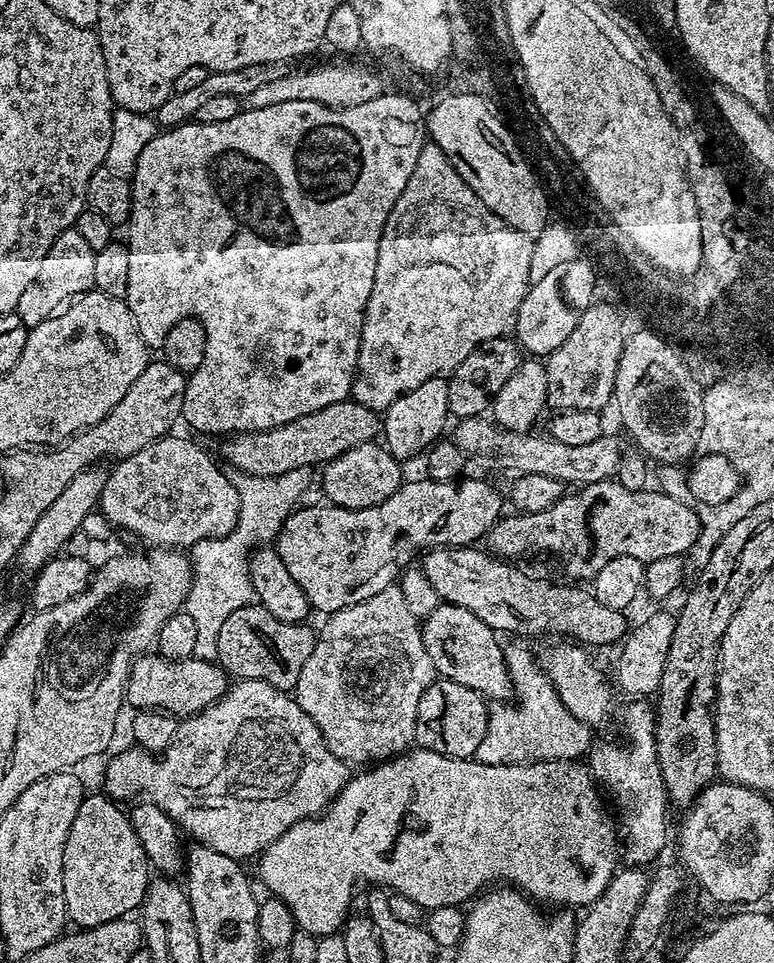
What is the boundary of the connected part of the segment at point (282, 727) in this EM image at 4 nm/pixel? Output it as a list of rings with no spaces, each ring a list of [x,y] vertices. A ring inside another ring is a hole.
[[[236,680],[229,687],[228,691],[220,700],[216,700],[208,708],[203,708],[197,712],[195,716],[181,719],[176,725],[176,737],[170,747],[163,754],[153,754],[145,750],[145,748],[137,748],[135,746],[127,746],[108,765],[104,768],[104,788],[111,799],[117,802],[136,802],[143,798],[154,806],[158,806],[158,810],[162,810],[176,824],[177,829],[189,832],[191,838],[197,844],[205,844],[210,850],[218,850],[218,854],[226,854],[232,856],[235,860],[243,861],[244,856],[255,857],[257,854],[269,848],[278,838],[282,838],[282,834],[286,834],[286,830],[290,830],[290,826],[294,826],[303,820],[310,820],[313,816],[321,815],[332,803],[333,798],[343,790],[350,779],[349,765],[343,760],[334,758],[334,754],[330,754],[330,750],[326,746],[322,734],[318,730],[318,726],[302,709],[300,703],[296,701],[289,693],[278,690],[274,686],[270,686],[266,682],[258,682],[257,680]]]

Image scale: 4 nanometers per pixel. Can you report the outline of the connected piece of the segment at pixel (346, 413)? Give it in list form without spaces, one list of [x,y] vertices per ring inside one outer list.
[[[347,398],[274,429],[229,435],[223,441],[225,444],[220,452],[224,455],[223,463],[229,469],[246,475],[280,475],[299,467],[324,466],[362,443],[375,441],[381,432],[382,420],[377,409],[367,408],[357,400]]]

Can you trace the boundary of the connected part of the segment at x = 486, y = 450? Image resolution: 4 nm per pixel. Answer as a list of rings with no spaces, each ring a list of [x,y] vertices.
[[[487,415],[482,416],[466,416],[459,421],[460,424],[456,428],[456,436],[454,435],[454,443],[459,446],[460,451],[463,452],[465,461],[477,464],[480,468],[485,468],[488,472],[512,472],[511,474],[546,474],[546,478],[554,478],[555,480],[562,481],[566,486],[583,486],[586,484],[593,484],[594,482],[602,482],[603,480],[613,479],[617,475],[617,469],[620,466],[622,459],[622,451],[620,452],[620,444],[615,440],[611,434],[605,434],[594,442],[589,442],[587,446],[566,446],[562,442],[552,439],[551,435],[544,434],[544,436],[532,436],[536,434],[525,434],[523,432],[505,432],[501,429],[500,425],[493,422]]]

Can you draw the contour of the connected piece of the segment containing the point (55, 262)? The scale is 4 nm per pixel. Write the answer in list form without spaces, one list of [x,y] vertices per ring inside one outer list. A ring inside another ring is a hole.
[[[75,227],[67,228],[54,242],[50,254],[42,262],[42,270],[38,270],[38,278],[26,286],[22,298],[18,298],[16,316],[22,318],[26,327],[38,326],[38,322],[46,322],[50,317],[63,312],[69,304],[95,289],[94,282],[94,258],[96,251],[86,246],[82,234],[76,232]]]

